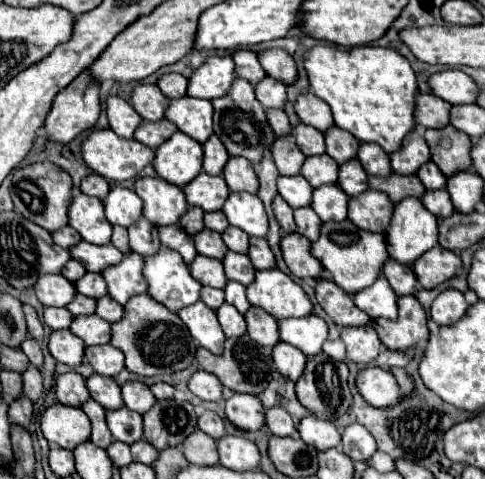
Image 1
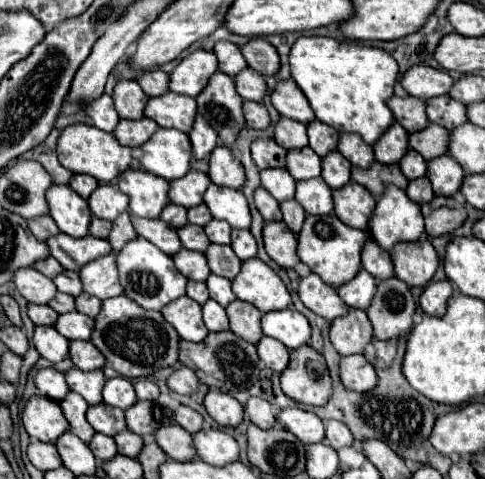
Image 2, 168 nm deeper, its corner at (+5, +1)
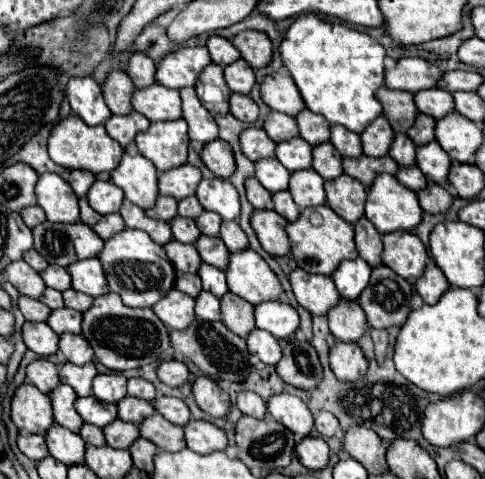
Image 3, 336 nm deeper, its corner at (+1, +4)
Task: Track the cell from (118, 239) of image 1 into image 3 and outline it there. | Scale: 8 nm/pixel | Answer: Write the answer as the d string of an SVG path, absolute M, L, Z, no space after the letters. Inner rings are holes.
M80 198L78 204L80 204L80 220L82 220L84 224L88 224L88 226L94 226L94 224L98 222L100 214L90 208L90 204L86 202L86 198Z

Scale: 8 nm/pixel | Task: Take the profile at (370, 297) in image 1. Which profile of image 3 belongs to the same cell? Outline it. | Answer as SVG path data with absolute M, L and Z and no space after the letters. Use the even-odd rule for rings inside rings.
M360 256L354 260L342 260L338 268L332 272L332 280L342 298L358 300L360 292L366 288L370 280L370 266Z

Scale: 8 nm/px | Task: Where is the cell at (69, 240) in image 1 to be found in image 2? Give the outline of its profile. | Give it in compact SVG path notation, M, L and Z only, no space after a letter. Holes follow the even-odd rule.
M44 215L44 217L38 217L38 219L28 221L28 227L30 227L30 231L32 231L40 241L50 239L50 237L54 237L54 235L60 233L60 231L58 231L58 225L54 223L54 219L50 219L50 215Z

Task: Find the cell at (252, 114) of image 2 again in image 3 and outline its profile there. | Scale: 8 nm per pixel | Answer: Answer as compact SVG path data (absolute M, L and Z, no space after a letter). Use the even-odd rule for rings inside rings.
M230 94L230 114L234 114L234 118L238 118L242 122L252 124L258 118L258 106L254 104L254 100L250 96Z

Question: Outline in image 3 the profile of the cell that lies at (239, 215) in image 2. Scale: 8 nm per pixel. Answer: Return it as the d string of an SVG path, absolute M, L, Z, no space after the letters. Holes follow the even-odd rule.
M218 176L204 178L198 184L196 198L200 200L204 210L212 210L222 216L222 220L238 220L240 200L236 188Z

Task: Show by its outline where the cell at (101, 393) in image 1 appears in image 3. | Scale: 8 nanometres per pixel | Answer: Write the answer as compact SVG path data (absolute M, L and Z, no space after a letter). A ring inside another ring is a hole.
M66 362L66 364L60 368L60 372L58 372L60 382L72 386L78 396L90 396L90 394L92 394L92 380L94 380L96 374L98 374L98 372L96 372L94 362L82 364L82 366L76 366L76 364Z

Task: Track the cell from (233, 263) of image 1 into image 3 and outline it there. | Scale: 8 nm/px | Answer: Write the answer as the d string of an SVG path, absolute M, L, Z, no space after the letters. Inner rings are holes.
M200 236L194 246L198 248L198 254L200 254L200 258L206 264L212 264L212 266L216 266L220 270L226 270L228 254L230 252L226 250L226 246L222 244L222 240L218 236L216 238L212 238L212 236Z

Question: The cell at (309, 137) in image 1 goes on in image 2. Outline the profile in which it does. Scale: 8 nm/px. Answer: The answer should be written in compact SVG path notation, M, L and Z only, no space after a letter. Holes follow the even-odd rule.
M282 117L278 123L276 123L276 143L282 145L284 149L302 149L306 147L306 125L300 123L300 121L294 121L294 119L286 119Z

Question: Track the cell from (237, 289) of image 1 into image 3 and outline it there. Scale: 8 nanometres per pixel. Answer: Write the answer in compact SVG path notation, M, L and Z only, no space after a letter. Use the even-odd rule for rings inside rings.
M200 264L198 276L200 276L200 280L202 280L202 288L204 288L204 290L212 292L212 294L218 296L218 298L222 298L222 296L226 294L228 286L226 286L226 276L224 276L222 270L218 270L218 268L210 266L210 264Z

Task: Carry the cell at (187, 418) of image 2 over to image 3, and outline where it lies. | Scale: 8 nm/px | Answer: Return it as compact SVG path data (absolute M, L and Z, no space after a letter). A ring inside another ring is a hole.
M162 396L162 398L156 398L154 400L154 408L158 414L162 414L168 422L172 424L186 424L190 420L190 410L188 406L178 400L178 398L172 398L172 396Z

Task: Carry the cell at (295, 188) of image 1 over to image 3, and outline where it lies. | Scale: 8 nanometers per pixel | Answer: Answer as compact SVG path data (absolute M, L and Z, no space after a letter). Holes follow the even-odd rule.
M262 158L254 164L256 170L256 178L258 182L268 190L268 192L278 192L278 190L286 190L288 188L288 180L290 180L290 172L274 158Z

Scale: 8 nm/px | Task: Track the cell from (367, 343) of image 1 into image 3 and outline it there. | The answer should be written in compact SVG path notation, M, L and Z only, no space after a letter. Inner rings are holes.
M342 298L336 306L328 310L328 326L336 340L356 342L366 328L366 316L356 300Z

